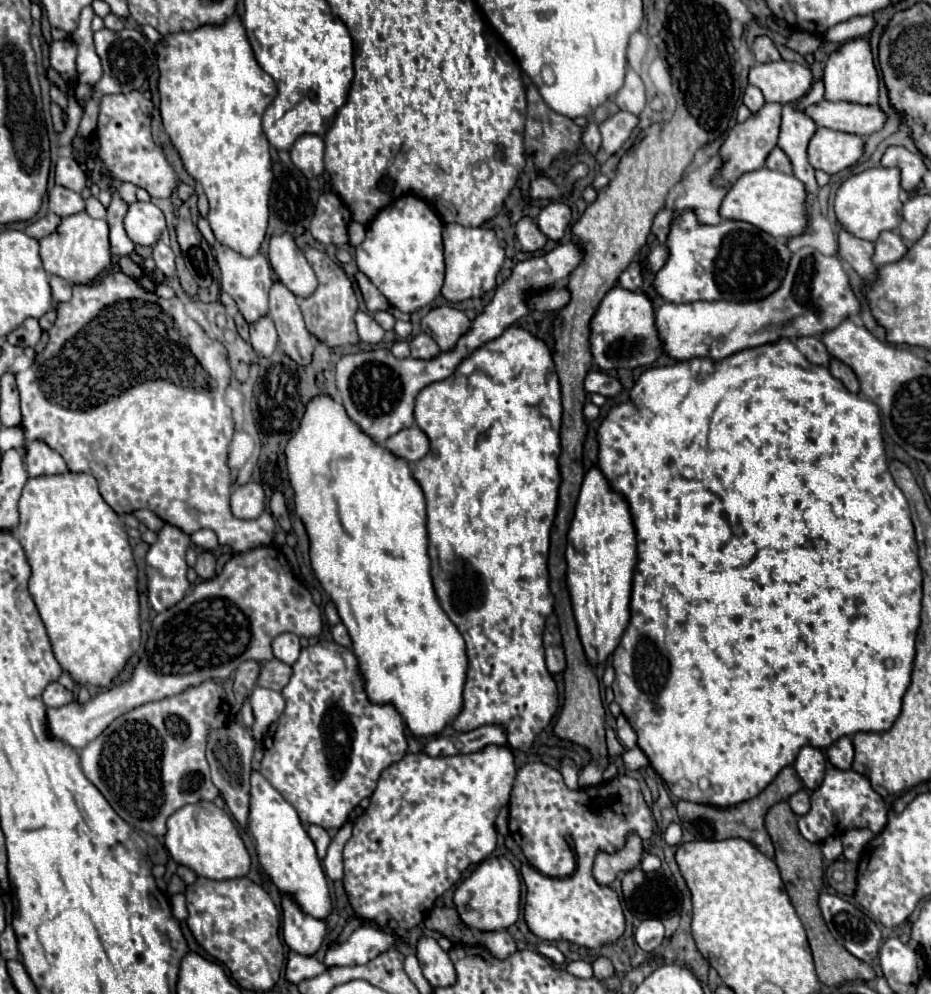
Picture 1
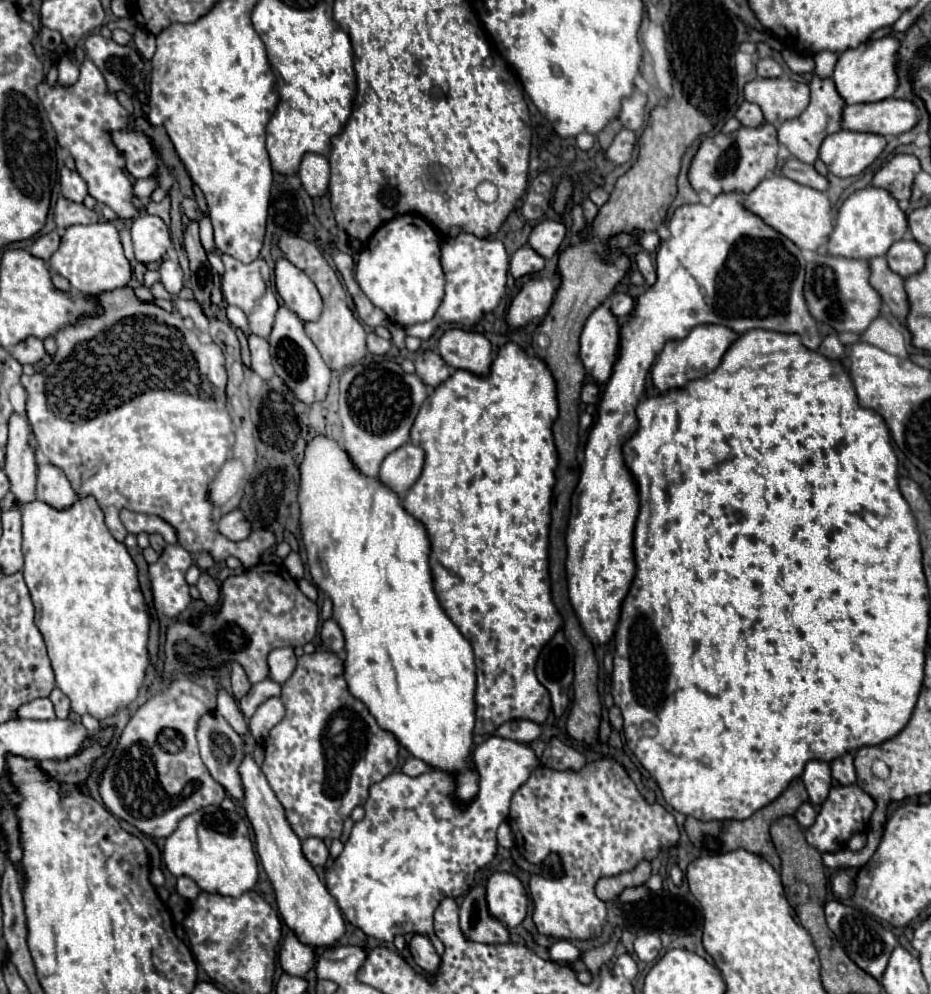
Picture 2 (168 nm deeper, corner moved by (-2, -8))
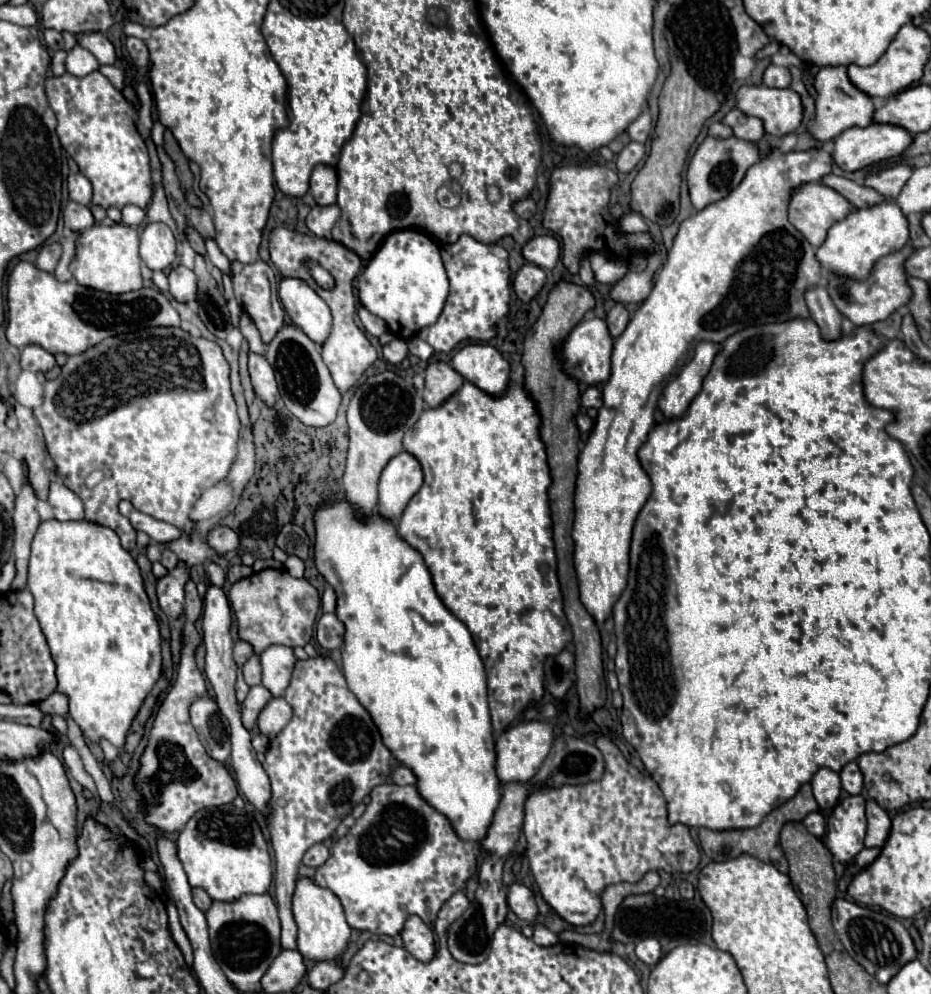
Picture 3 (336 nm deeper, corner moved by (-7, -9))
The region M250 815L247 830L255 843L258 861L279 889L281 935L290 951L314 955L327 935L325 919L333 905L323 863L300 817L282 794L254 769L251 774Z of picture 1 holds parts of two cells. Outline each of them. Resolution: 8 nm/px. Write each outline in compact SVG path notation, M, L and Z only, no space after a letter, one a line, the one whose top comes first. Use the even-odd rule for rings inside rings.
M257 769L251 774L250 797L247 830L255 843L262 869L279 891L292 894L294 902L297 902L306 914L325 920L333 909L328 890L329 882L323 863L317 856L315 844L308 836L296 809L286 802L282 794L273 788Z
M279 891L281 935L290 951L303 956L314 955L327 935L326 921L306 914L292 894Z

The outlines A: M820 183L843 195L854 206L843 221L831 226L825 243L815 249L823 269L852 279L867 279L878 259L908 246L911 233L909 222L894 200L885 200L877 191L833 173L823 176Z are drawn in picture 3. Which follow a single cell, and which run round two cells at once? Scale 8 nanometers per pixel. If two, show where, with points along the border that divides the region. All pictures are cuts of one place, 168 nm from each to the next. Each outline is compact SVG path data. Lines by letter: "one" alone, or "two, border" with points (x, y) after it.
A: two, border (884, 200), (869, 206), (854, 208)

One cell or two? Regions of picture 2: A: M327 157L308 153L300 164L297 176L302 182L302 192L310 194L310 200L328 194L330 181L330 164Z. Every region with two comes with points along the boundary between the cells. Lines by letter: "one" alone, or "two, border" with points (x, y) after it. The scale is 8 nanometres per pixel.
A: one

